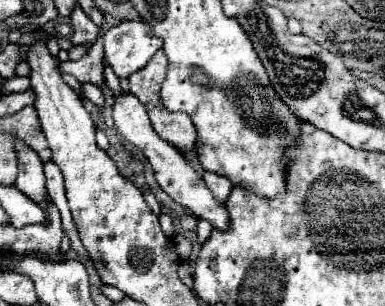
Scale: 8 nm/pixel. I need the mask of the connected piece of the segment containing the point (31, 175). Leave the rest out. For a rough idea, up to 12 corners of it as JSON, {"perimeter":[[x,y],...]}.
{"perimeter":[[17,144],[17,190],[39,204],[49,224],[49,200],[39,156]]}

